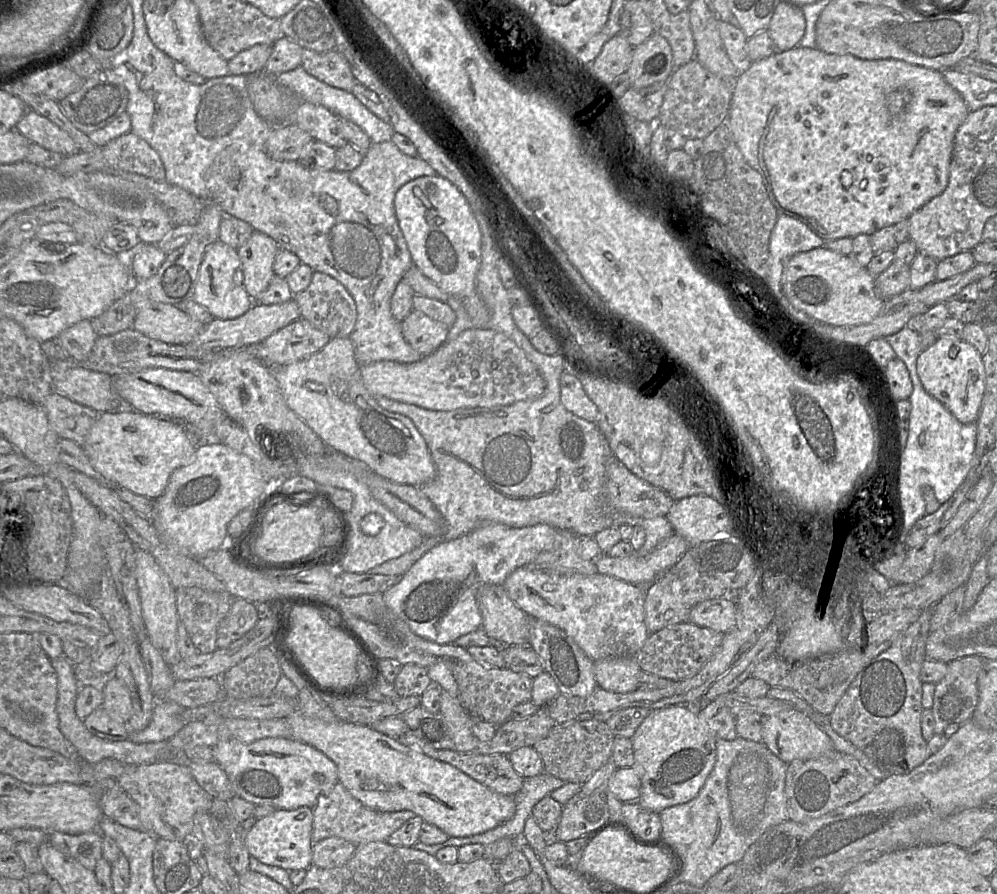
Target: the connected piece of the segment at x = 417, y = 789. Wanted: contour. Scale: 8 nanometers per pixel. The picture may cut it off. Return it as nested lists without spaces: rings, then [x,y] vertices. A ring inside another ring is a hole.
[[[299,711],[286,719],[293,739],[313,746],[330,758],[337,766],[339,782],[372,810],[412,811],[449,837],[483,833],[515,813],[514,795],[496,793],[453,765],[403,745],[370,726],[344,721],[326,723],[305,717]]]

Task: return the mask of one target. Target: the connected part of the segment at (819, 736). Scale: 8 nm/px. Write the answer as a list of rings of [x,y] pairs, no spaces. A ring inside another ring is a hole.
[[[791,708],[773,715],[764,715],[762,742],[786,763],[794,760],[811,760],[833,755],[834,745],[829,736],[805,713]]]

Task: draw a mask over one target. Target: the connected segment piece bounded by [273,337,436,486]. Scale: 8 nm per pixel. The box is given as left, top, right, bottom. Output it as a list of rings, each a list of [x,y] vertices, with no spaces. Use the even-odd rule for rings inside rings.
[[[349,337],[331,339],[320,351],[287,365],[273,367],[273,370],[287,406],[331,449],[364,462],[372,471],[394,483],[420,486],[436,476],[427,444],[413,422],[402,414],[381,408],[365,388]]]

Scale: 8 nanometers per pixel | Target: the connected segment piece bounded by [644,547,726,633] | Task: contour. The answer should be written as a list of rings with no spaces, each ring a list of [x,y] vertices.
[[[693,547],[669,569],[645,586],[645,624],[649,633],[667,626],[689,622],[692,608],[700,602],[722,597],[726,587],[718,579],[702,573],[693,556]]]

